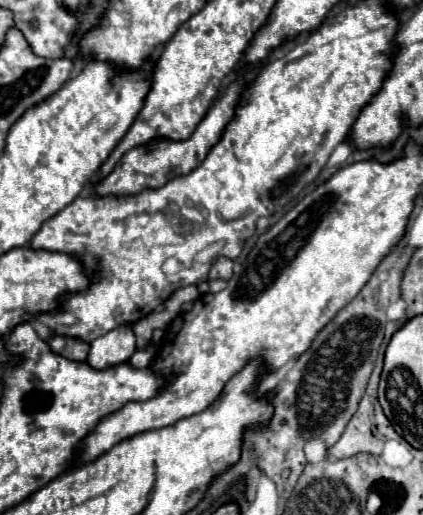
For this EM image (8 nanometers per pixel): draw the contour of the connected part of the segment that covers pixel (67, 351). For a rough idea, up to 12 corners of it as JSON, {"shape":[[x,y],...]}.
{"shape":[[50,335],[56,355],[86,361],[90,345],[82,339]]}

